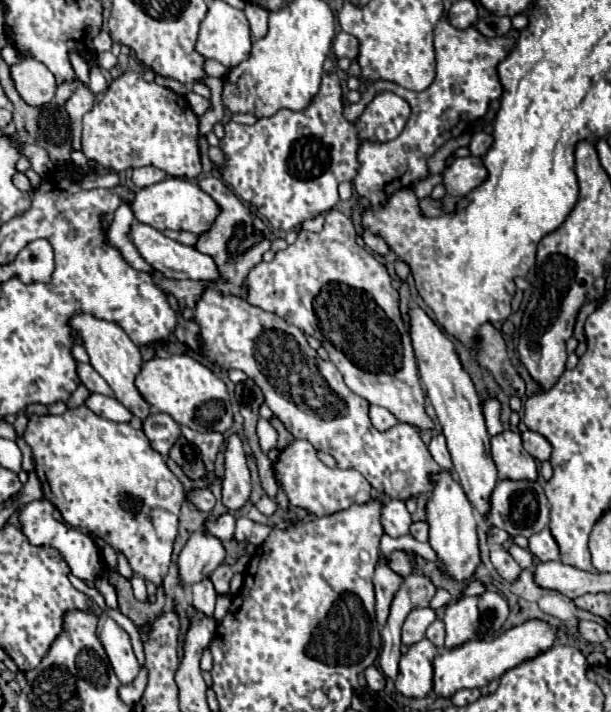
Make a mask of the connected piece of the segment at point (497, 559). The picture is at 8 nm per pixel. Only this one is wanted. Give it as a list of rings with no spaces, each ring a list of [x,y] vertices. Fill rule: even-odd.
[[[495,546],[491,550],[491,562],[493,562],[495,570],[499,572],[499,576],[505,578],[507,582],[515,582],[519,578],[519,574],[523,572],[521,566],[513,560],[513,556],[501,546]]]

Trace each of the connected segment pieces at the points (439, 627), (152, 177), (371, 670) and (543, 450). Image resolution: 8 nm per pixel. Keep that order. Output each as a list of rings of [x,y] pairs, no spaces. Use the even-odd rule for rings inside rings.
[[[435,620],[429,628],[427,628],[427,638],[439,648],[443,650],[443,638],[445,638],[445,624],[441,620]]]
[[[145,166],[145,168],[135,168],[133,170],[133,182],[137,188],[145,188],[145,186],[151,186],[151,184],[157,184],[161,180],[165,180],[167,174],[159,168],[153,168],[153,166]]]
[[[369,666],[367,670],[365,670],[365,680],[367,680],[367,686],[371,688],[371,690],[375,690],[375,692],[379,692],[379,690],[383,690],[385,688],[385,674],[377,668],[377,666]]]
[[[525,430],[521,432],[521,438],[523,438],[523,448],[539,462],[545,462],[551,458],[551,444],[537,432],[533,430]]]

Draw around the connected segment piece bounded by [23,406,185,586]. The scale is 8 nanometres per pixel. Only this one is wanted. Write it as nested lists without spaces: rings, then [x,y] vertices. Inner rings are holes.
[[[79,406],[75,410],[67,410],[61,416],[29,416],[23,438],[33,450],[35,472],[41,480],[43,496],[59,508],[63,520],[75,528],[83,528],[101,536],[117,552],[127,556],[135,574],[159,586],[171,564],[171,550],[177,536],[177,522],[181,504],[185,500],[185,488],[167,468],[163,456],[151,448],[143,430],[133,428],[131,424],[111,422],[103,416],[97,416],[87,406]],[[159,480],[171,482],[171,494],[157,494]]]

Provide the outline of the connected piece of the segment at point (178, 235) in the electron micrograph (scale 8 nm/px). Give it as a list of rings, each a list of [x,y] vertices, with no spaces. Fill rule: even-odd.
[[[165,230],[165,236],[181,242],[181,244],[187,244],[187,246],[195,246],[195,242],[197,242],[197,234],[193,234],[193,232],[173,232],[173,230]]]

